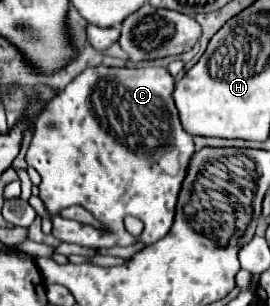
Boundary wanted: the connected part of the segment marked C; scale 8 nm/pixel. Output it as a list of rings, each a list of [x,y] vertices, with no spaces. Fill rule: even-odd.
[[[98,66],[98,68],[88,68],[88,70],[84,70],[84,72],[82,72],[80,76],[76,76],[54,100],[50,100],[50,104],[46,106],[46,110],[40,114],[40,118],[38,118],[36,124],[34,124],[34,138],[32,138],[30,150],[28,150],[28,154],[26,154],[26,162],[28,162],[28,166],[32,166],[32,168],[42,176],[42,182],[40,182],[40,186],[38,186],[38,188],[40,188],[40,200],[44,202],[46,212],[50,214],[52,234],[54,234],[58,240],[100,250],[100,248],[112,248],[112,246],[130,246],[130,244],[134,244],[136,240],[140,240],[140,242],[144,242],[144,244],[154,244],[154,242],[158,242],[160,238],[164,238],[164,236],[170,232],[172,222],[174,222],[178,192],[180,192],[180,188],[182,188],[182,178],[186,178],[186,166],[190,164],[190,158],[194,156],[194,150],[196,150],[196,148],[194,148],[194,142],[192,142],[192,136],[190,136],[190,134],[182,128],[182,124],[180,124],[178,110],[176,110],[174,100],[172,100],[172,90],[174,90],[174,78],[168,74],[166,68],[106,68],[106,66]],[[140,122],[150,122],[150,128],[146,130]],[[152,122],[162,122],[162,144],[160,144],[160,140],[154,140],[154,138],[152,138],[152,132],[150,132],[150,130],[152,130]],[[168,152],[176,154],[176,158],[178,158],[176,162],[178,162],[180,170],[178,170],[176,174],[174,174],[174,172],[170,174],[170,172],[162,166],[162,160],[166,158]],[[68,206],[82,206],[82,208],[90,210],[96,220],[104,222],[104,224],[110,228],[110,232],[104,234],[104,232],[98,232],[98,230],[92,228],[92,226],[80,224],[80,222],[76,222],[76,220],[66,220],[66,218],[62,218],[62,216],[60,216],[60,210],[64,210],[64,208],[68,208]],[[126,216],[134,216],[134,218],[140,218],[140,220],[142,220],[144,232],[142,232],[140,238],[134,238],[130,232],[126,232],[126,228],[124,228],[124,218],[126,218]]]

